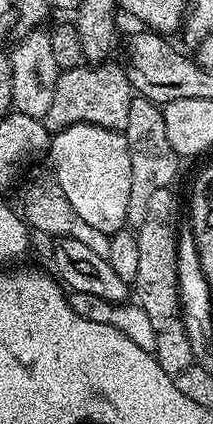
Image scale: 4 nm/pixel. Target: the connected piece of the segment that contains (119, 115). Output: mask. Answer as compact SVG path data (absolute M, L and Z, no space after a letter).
M83 63L75 69L61 70L56 79L56 91L52 95L52 107L48 107L44 122L53 135L73 125L95 125L105 129L125 130L128 123L128 107L136 96L125 68L121 64Z

